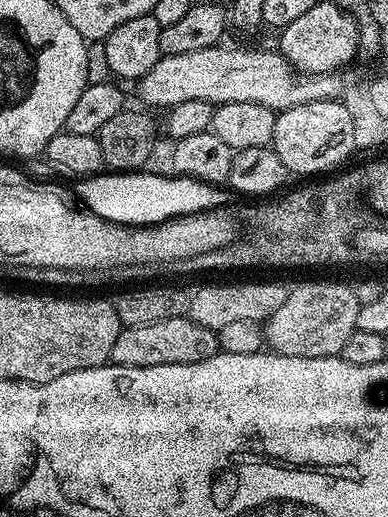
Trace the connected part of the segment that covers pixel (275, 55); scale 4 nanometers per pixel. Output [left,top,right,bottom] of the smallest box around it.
[138,44,343,110]

